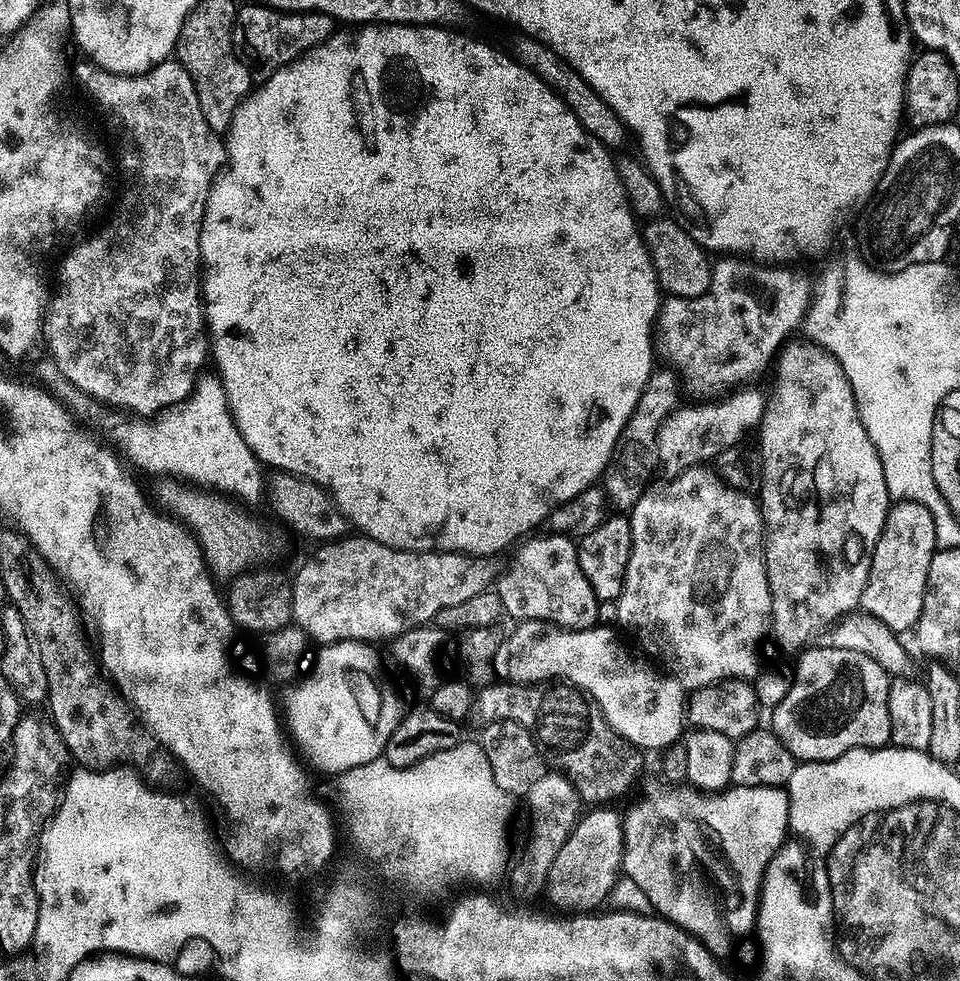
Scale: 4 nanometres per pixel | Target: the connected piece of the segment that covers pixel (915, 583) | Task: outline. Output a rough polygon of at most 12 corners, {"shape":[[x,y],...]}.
{"shape":[[893,503],[859,607],[897,634],[922,614],[930,510]]}

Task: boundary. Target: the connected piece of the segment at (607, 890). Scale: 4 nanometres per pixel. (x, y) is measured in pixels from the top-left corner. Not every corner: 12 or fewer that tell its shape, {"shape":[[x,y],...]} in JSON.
{"shape":[[612,806],[577,819],[550,866],[546,899],[588,914],[622,870]]}

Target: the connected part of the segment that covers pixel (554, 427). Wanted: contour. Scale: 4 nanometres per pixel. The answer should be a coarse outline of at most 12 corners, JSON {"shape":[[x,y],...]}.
{"shape":[[333,31],[232,111],[202,311],[263,465],[492,558],[662,289],[509,53]]}

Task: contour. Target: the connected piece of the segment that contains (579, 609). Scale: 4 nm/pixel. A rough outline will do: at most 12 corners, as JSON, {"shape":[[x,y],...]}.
{"shape":[[568,534],[525,539],[499,577],[505,613],[593,627],[602,604]]}

